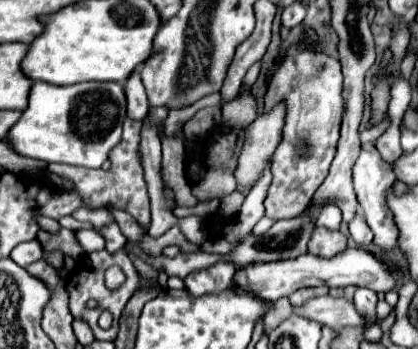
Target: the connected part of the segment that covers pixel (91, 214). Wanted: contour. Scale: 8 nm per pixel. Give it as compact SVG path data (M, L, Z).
M77 209L77 211L73 213L73 217L75 217L77 221L87 221L87 223L91 223L95 231L99 231L99 229L105 227L105 225L115 223L113 213L107 211L107 209Z

